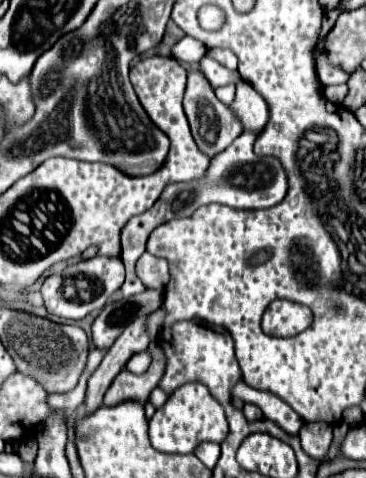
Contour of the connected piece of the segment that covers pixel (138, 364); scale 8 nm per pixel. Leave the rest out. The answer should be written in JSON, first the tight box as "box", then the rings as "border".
{"box":[127,351,151,373],"border":[[[141,351],[141,353],[135,353],[135,355],[127,361],[127,369],[129,369],[129,371],[135,371],[135,373],[145,373],[145,371],[149,369],[149,363],[151,363],[149,351]]]}

